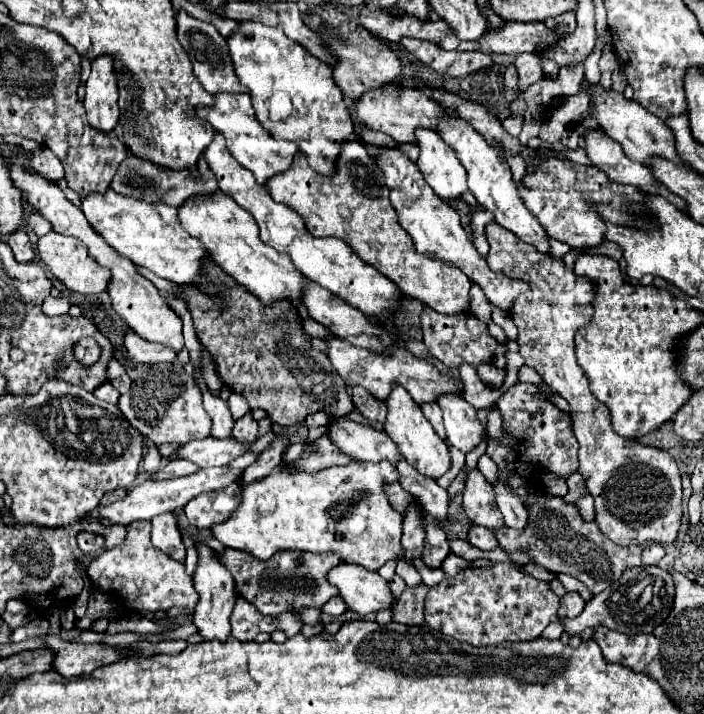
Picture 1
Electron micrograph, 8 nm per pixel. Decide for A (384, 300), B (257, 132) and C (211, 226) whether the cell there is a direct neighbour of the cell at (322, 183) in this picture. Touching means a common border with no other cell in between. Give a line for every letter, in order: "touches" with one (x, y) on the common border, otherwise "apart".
A: touches (332, 236)
B: touches (282, 171)
C: apart

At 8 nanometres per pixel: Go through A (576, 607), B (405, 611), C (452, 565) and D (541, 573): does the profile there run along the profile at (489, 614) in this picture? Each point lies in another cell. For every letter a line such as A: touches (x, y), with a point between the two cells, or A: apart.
A: touches (558, 605)
B: touches (424, 605)
C: touches (459, 572)
D: touches (533, 576)

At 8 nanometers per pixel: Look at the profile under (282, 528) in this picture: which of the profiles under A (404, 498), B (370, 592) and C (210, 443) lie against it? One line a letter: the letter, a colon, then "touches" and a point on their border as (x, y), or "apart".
A: touches (389, 500)
B: touches (359, 565)
C: apart

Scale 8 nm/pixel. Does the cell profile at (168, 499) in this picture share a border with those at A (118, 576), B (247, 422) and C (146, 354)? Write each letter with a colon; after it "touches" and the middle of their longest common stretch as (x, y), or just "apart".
A: touches (139, 520)
B: apart
C: apart

